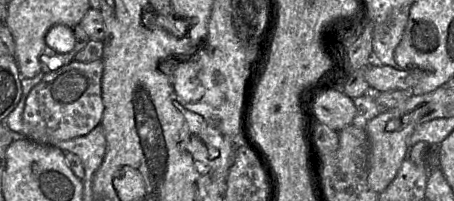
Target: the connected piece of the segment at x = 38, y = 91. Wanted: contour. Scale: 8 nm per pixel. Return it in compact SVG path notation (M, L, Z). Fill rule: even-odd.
M101 59L84 63L77 60L44 77L29 92L22 114L22 134L26 139L43 145L56 146L61 141L87 135L101 123L104 104L102 100Z

